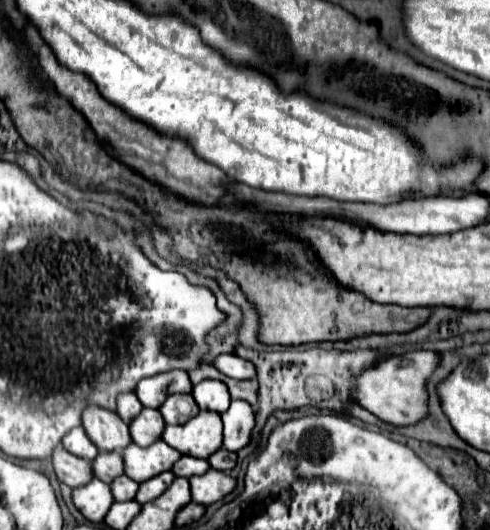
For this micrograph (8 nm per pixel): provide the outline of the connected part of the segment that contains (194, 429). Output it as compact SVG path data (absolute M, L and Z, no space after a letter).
M199 411L197 417L183 425L165 425L161 439L191 457L207 459L221 447L221 415L215 411Z

